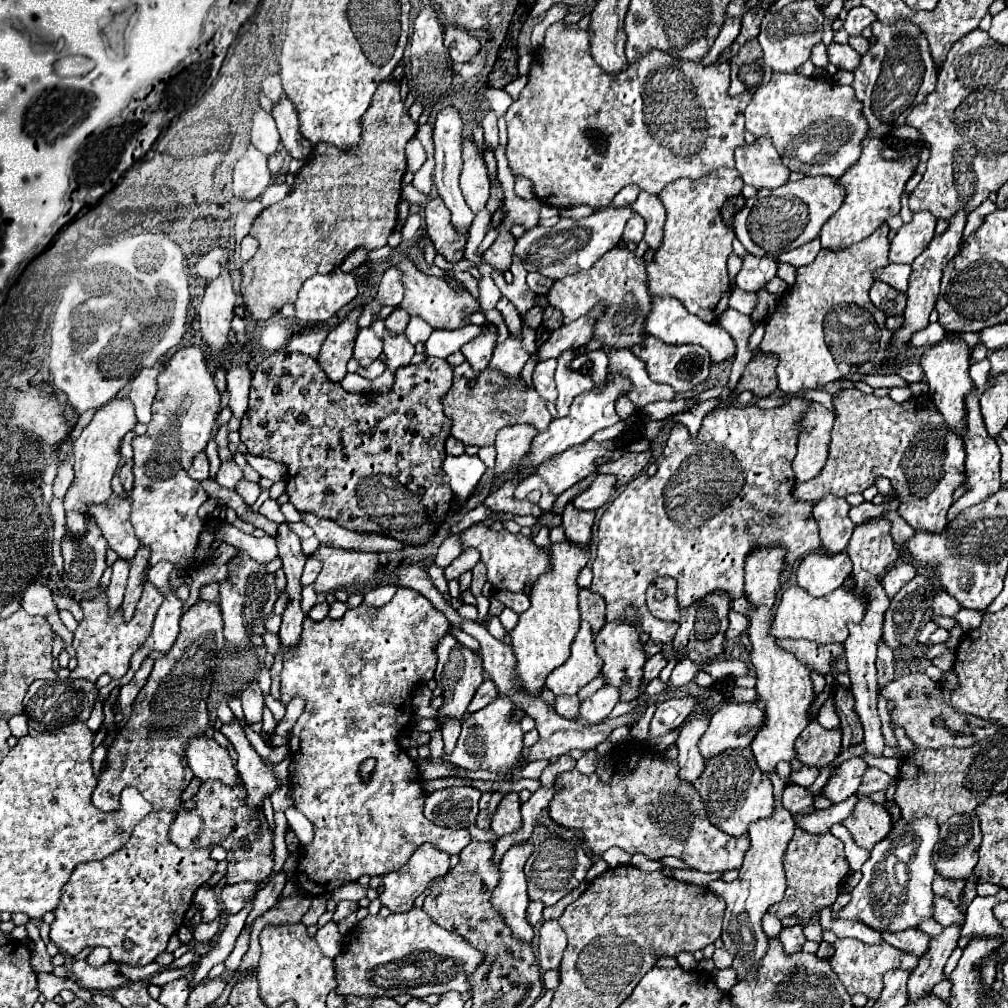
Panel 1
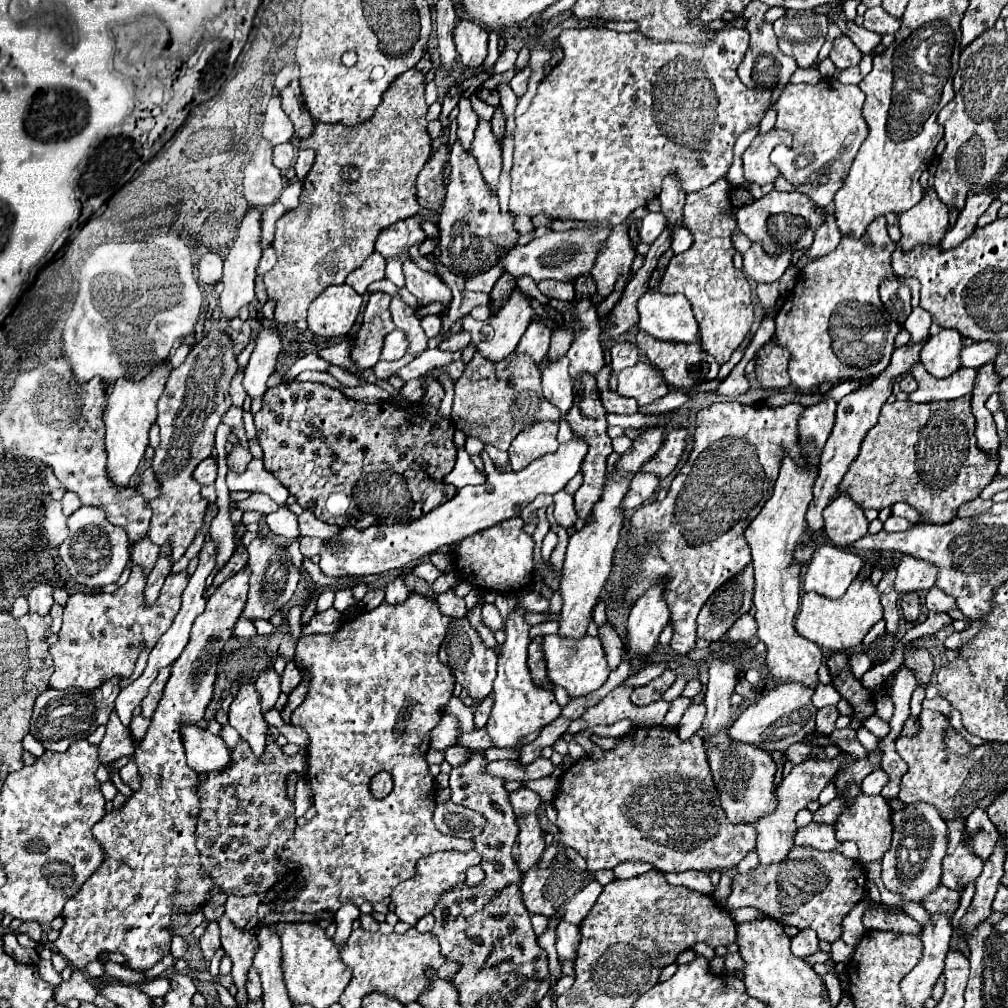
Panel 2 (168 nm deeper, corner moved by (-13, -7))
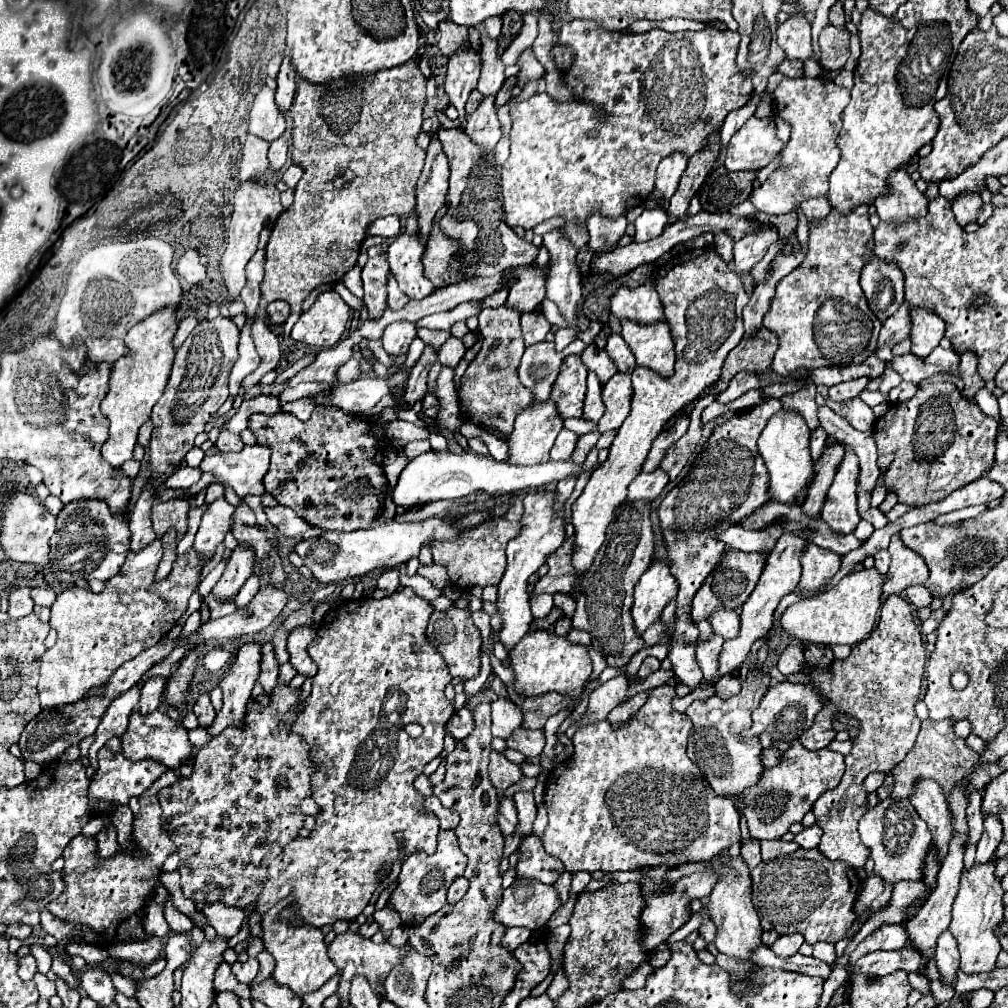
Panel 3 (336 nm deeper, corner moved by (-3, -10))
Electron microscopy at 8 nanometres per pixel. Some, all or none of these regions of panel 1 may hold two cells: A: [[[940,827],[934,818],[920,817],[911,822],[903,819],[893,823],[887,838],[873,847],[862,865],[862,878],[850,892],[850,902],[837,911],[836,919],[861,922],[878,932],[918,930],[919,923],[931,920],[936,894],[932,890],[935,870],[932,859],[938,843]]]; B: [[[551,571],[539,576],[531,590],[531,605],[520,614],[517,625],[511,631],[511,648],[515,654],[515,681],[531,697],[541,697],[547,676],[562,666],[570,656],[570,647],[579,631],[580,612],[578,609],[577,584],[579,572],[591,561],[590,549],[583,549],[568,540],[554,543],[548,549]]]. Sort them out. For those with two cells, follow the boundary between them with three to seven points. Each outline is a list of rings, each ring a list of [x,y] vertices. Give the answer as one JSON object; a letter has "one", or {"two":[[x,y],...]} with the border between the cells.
{"A":"one","B":"one"}

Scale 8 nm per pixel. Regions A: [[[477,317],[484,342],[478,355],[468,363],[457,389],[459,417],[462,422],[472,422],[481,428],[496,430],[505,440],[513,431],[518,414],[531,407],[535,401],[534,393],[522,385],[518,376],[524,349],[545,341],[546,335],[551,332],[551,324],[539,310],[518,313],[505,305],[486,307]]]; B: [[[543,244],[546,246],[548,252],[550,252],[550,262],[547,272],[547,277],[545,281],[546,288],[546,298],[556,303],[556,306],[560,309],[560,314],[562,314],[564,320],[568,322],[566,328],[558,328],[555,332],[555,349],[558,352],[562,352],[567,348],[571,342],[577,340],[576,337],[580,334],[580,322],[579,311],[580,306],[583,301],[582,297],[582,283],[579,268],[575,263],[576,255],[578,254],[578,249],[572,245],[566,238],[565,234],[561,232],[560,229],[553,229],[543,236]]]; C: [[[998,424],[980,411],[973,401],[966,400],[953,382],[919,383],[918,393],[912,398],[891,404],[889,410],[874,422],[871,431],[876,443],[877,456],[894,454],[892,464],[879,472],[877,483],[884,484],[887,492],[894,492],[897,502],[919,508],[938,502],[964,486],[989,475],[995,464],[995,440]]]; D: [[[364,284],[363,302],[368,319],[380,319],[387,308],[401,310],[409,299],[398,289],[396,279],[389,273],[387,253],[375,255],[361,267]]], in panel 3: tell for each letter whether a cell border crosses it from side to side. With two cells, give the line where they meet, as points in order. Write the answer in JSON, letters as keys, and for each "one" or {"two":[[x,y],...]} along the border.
{"A":{"two":[[521,313],[519,320],[520,332],[525,346]]},"B":"one","C":"one","D":{"two":[[389,273],[386,276],[385,286],[386,305],[388,307]]}}

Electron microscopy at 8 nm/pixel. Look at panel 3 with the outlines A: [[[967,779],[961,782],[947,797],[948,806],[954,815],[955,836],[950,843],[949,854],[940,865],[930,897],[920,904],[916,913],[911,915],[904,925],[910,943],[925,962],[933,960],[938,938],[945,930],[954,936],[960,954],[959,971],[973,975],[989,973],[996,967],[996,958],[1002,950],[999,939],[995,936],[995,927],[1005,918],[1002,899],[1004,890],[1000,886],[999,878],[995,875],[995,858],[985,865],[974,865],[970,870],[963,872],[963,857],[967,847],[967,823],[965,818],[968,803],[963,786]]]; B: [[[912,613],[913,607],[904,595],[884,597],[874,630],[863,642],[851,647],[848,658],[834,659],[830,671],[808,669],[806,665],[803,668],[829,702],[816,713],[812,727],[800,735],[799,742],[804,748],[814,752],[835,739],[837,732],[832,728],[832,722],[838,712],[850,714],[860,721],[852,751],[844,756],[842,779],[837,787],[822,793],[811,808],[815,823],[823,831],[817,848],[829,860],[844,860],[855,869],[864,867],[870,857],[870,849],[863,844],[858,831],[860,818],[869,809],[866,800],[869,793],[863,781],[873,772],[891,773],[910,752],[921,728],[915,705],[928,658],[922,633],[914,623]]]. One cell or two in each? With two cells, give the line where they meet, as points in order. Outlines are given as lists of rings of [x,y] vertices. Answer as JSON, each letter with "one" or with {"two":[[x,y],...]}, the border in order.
{"A":{"two":[[963,872],[958,883],[957,894],[951,906],[949,929]]},"B":"one"}

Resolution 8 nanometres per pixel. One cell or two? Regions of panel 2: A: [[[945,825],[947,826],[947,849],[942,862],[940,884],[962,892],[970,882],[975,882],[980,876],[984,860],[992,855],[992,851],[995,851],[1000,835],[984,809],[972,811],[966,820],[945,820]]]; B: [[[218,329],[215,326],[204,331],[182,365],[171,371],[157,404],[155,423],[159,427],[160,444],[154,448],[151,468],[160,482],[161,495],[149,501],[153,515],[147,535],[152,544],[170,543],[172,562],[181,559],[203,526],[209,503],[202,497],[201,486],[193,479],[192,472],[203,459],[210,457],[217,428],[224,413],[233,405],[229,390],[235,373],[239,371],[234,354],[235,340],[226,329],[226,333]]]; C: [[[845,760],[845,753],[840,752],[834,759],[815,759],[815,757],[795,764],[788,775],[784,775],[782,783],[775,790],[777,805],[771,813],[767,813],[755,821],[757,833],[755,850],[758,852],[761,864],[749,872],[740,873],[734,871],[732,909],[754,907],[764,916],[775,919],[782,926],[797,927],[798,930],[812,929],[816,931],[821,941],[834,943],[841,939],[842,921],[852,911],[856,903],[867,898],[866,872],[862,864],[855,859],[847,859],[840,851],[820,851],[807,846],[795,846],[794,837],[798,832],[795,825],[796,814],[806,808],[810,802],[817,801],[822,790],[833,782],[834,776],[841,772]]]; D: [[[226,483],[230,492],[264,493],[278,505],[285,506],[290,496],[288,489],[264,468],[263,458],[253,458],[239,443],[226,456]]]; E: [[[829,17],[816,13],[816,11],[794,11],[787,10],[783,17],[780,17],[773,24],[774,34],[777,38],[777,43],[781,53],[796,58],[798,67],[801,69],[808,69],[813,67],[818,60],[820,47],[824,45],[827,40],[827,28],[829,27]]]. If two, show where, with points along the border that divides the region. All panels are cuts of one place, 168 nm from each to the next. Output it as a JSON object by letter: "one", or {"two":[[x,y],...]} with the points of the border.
{"A":{"two":[[965,820],[965,841],[972,848],[972,851],[983,860]]},"B":"one","C":{"two":[[795,846],[777,862],[761,864]]},"D":{"two":[[252,457],[243,470],[239,471],[227,466]]},"E":"one"}

